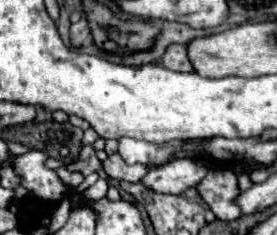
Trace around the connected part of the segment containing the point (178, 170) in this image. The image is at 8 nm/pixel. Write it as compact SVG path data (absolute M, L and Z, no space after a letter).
M177 158L165 166L151 168L141 178L141 184L159 194L183 194L187 188L197 186L205 174L207 168L201 160Z

